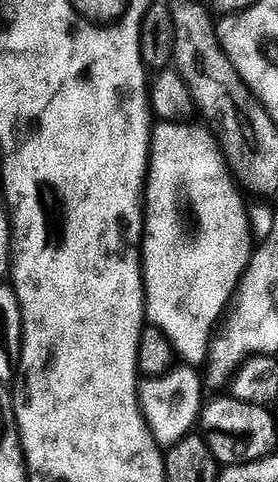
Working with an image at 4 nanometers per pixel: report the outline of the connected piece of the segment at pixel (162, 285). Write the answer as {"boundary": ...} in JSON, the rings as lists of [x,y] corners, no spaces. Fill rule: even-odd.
{"boundary":[[[162,122],[155,125],[146,185],[145,238],[142,249],[146,316],[155,327],[161,328],[172,342],[184,338],[184,330],[192,330],[188,328],[192,320],[176,320],[176,296],[180,296],[180,300],[188,300],[188,292],[196,292],[196,284],[200,284],[200,292],[204,292],[204,284],[208,284],[208,280],[220,280],[220,296],[204,304],[204,312],[216,312],[216,308],[220,308],[220,300],[224,300],[224,296],[230,296],[228,288],[233,288],[232,284],[240,286],[238,274],[244,274],[242,266],[248,266],[244,261],[246,250],[254,250],[253,227],[246,226],[246,221],[250,219],[250,210],[242,210],[246,200],[238,200],[240,192],[234,192],[235,184],[228,184],[228,188],[224,186],[224,178],[208,154],[222,150],[210,150],[210,144],[188,138],[194,136],[184,136],[184,132],[180,132],[180,123],[177,128],[165,128]],[[180,144],[188,148],[184,156],[180,156]]]}

